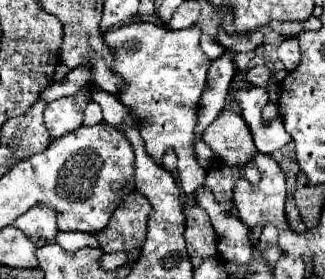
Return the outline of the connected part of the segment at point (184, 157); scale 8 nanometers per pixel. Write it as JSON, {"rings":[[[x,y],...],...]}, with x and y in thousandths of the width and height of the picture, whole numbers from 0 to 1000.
{"rings":[[[403,82],[317,118],[317,147],[348,190],[342,254],[378,283],[378,305],[360,326],[360,355],[428,427],[428,470],[446,505],[446,534],[477,584],[495,584],[495,563],[514,527],[532,527],[551,584],[545,620],[557,677],[575,699],[594,699],[606,735],[625,742],[674,842],[674,900],[717,928],[717,943],[760,943],[772,928],[772,864],[766,821],[742,799],[735,778],[686,771],[662,699],[631,663],[631,620],[612,584],[600,584],[600,548],[588,541],[594,455],[606,427],[606,362],[631,312],[631,276],[649,219],[625,197],[612,168],[618,111],[606,97],[526,111],[471,82]]]}

